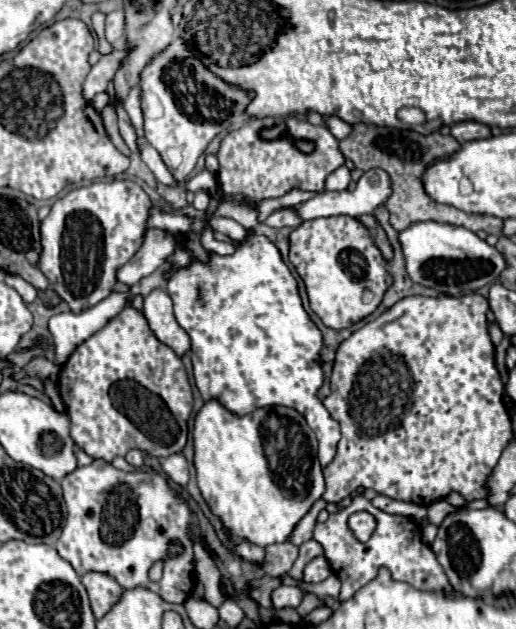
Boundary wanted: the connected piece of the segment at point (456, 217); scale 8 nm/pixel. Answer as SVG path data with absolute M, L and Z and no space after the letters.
M352 124L350 136L340 140L342 154L354 162L354 166L362 172L368 172L372 168L382 168L388 172L392 182L392 194L384 202L384 208L390 212L390 224L396 230L404 230L404 226L410 226L418 220L436 220L436 222L448 222L454 226L464 226L472 232L484 230L486 234L500 236L500 218L488 218L486 214L468 214L462 210L456 210L446 204L438 204L428 194L424 194L424 188L420 186L420 174L424 172L424 166L428 162L452 154L460 148L460 144L452 136L444 136L440 132L432 132L428 136L412 132L412 130L396 130L386 126L372 126L372 124Z

